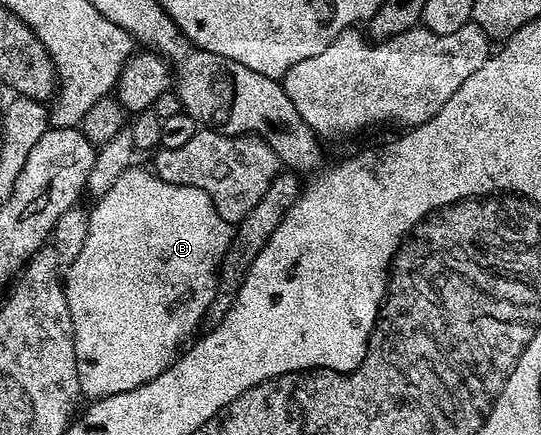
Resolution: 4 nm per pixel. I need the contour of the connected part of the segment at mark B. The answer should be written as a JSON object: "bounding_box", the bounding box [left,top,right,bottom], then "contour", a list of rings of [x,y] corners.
{"bounding_box":[64,168,231,400],"contour":[[[130,168],[119,176],[109,191],[96,199],[97,207],[89,214],[89,231],[83,239],[83,252],[68,267],[69,278],[64,279],[65,295],[71,308],[73,335],[75,336],[75,360],[81,381],[81,393],[89,400],[106,398],[112,394],[127,394],[131,388],[139,388],[155,376],[159,376],[179,356],[173,351],[181,342],[184,334],[189,334],[201,320],[208,315],[209,305],[217,294],[219,281],[219,263],[225,256],[231,241],[231,226],[217,211],[217,206],[209,199],[206,190],[197,190],[193,186],[177,186],[174,182],[165,182],[148,169]]]}

